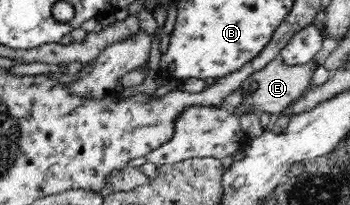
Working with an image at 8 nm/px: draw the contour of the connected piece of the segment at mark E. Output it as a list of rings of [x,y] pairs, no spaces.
[[[282,57],[271,61],[265,69],[261,69],[259,73],[253,73],[251,77],[247,78],[242,85],[243,96],[242,104],[247,106],[249,110],[245,113],[255,113],[261,115],[267,113],[273,115],[274,113],[283,114],[287,112],[292,104],[303,95],[303,91],[311,87],[314,72],[316,71],[316,63],[307,63],[307,65],[297,65],[297,67],[288,67],[282,61]]]

